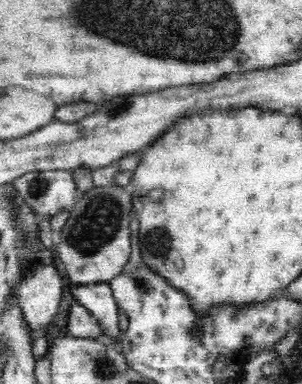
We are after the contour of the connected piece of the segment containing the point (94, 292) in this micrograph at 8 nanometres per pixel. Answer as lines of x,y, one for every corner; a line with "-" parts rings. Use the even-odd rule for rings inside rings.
109,282
105,284
91,284
91,286
77,286
73,290
75,302
81,302
101,326
103,338
119,336
119,304
113,296
113,288

